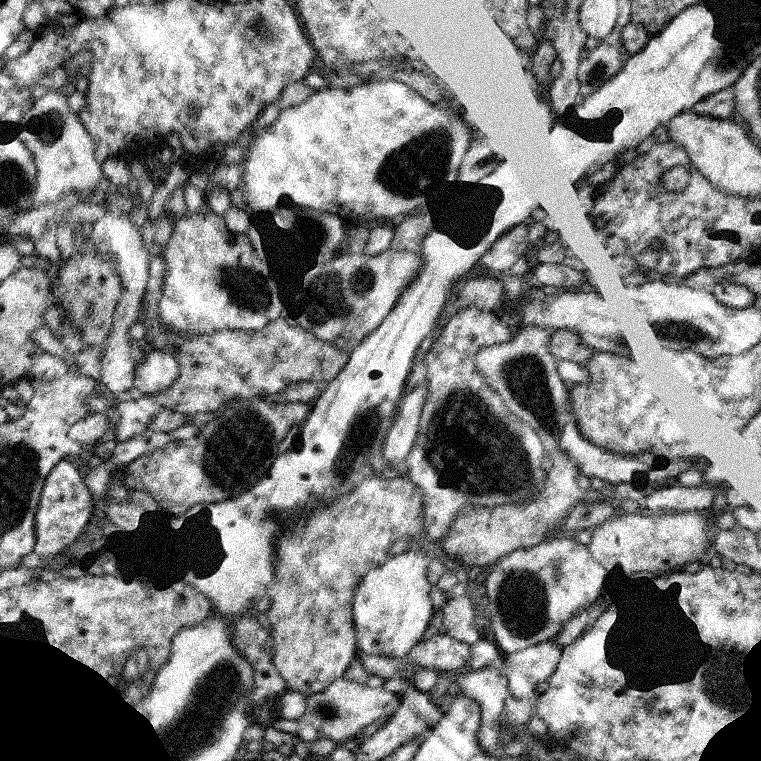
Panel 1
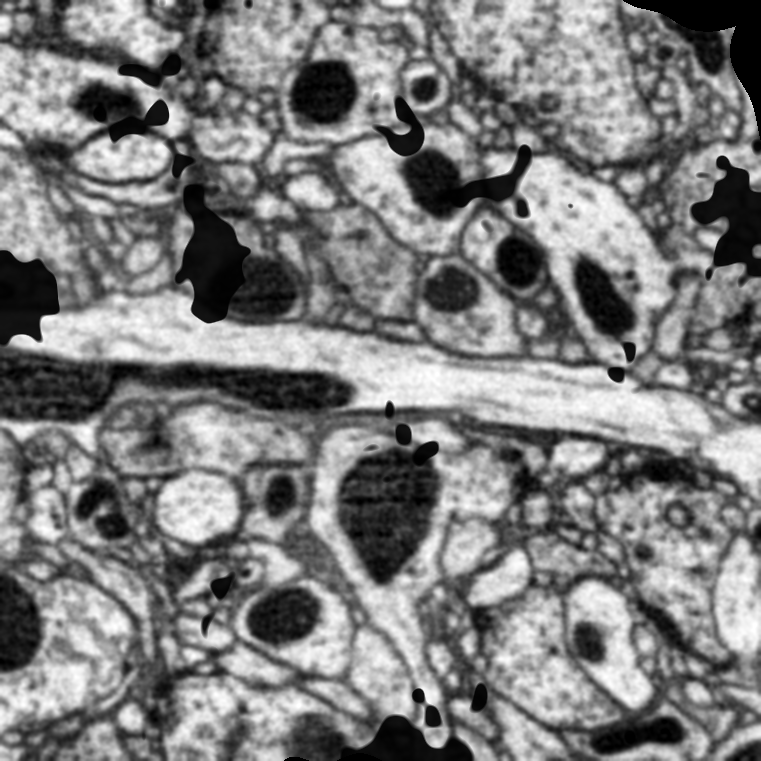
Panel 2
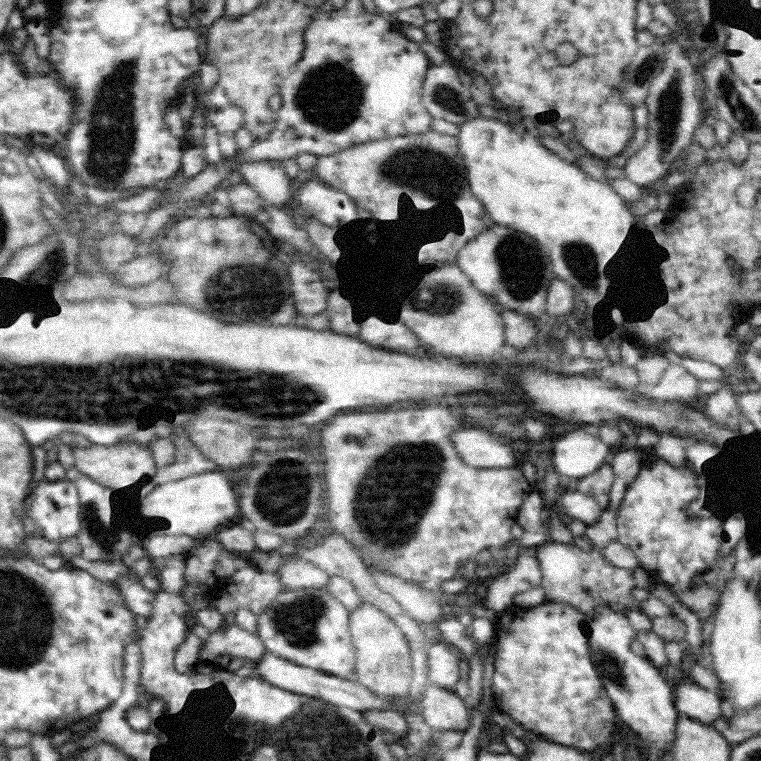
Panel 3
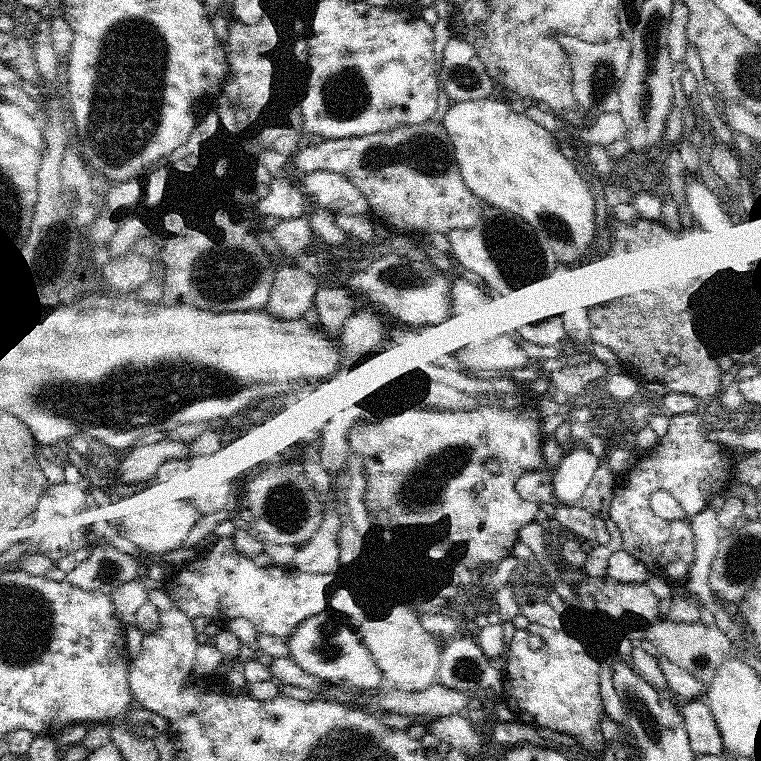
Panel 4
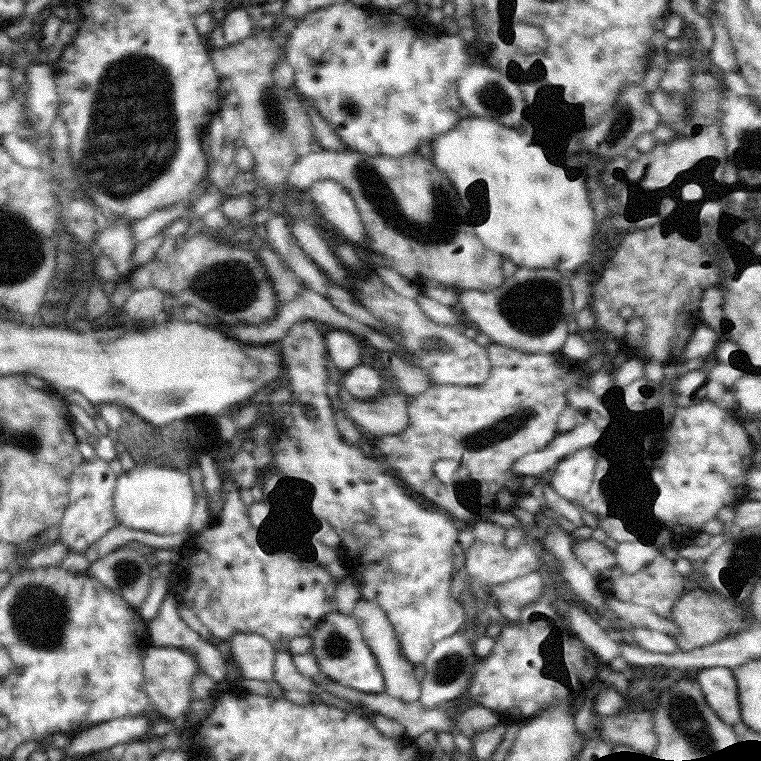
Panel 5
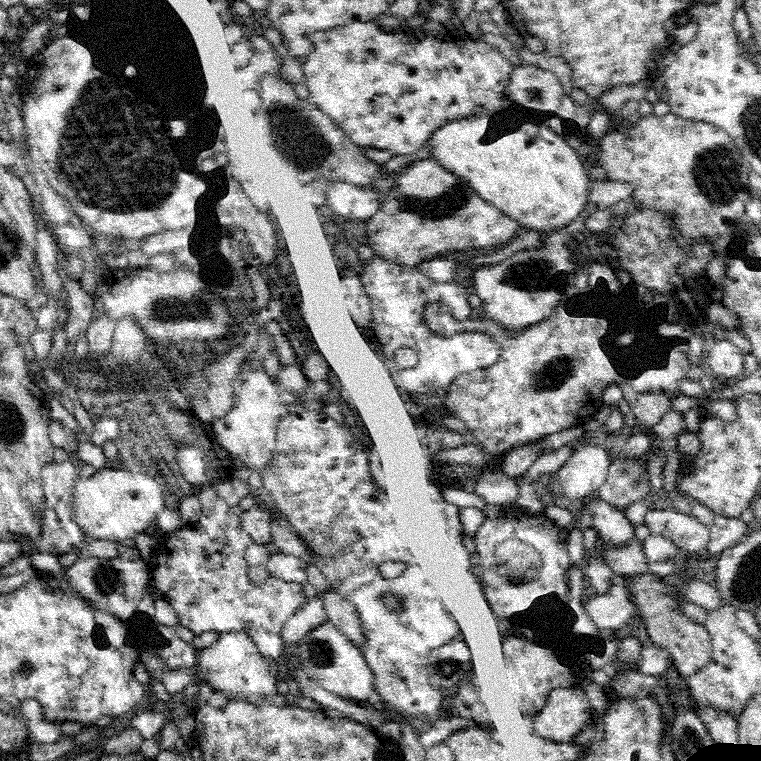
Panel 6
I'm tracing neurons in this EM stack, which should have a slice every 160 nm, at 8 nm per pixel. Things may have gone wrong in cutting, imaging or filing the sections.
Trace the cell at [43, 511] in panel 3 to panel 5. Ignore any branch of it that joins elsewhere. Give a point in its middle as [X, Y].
[91, 514]

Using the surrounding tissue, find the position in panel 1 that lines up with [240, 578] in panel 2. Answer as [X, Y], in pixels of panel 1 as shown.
[476, 607]

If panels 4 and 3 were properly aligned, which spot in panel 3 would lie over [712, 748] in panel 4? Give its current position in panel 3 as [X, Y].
[714, 728]

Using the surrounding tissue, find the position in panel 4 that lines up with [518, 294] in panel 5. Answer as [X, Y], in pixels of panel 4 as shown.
[498, 241]

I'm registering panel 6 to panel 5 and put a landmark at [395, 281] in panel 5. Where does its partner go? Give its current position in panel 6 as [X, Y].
[402, 255]

